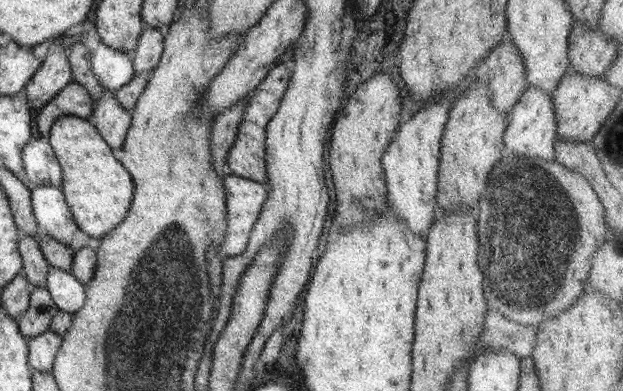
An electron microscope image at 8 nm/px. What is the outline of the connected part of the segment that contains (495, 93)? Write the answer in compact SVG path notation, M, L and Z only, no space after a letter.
M505 37L477 66L476 79L487 83L493 106L509 113L528 88L523 59L512 39Z

